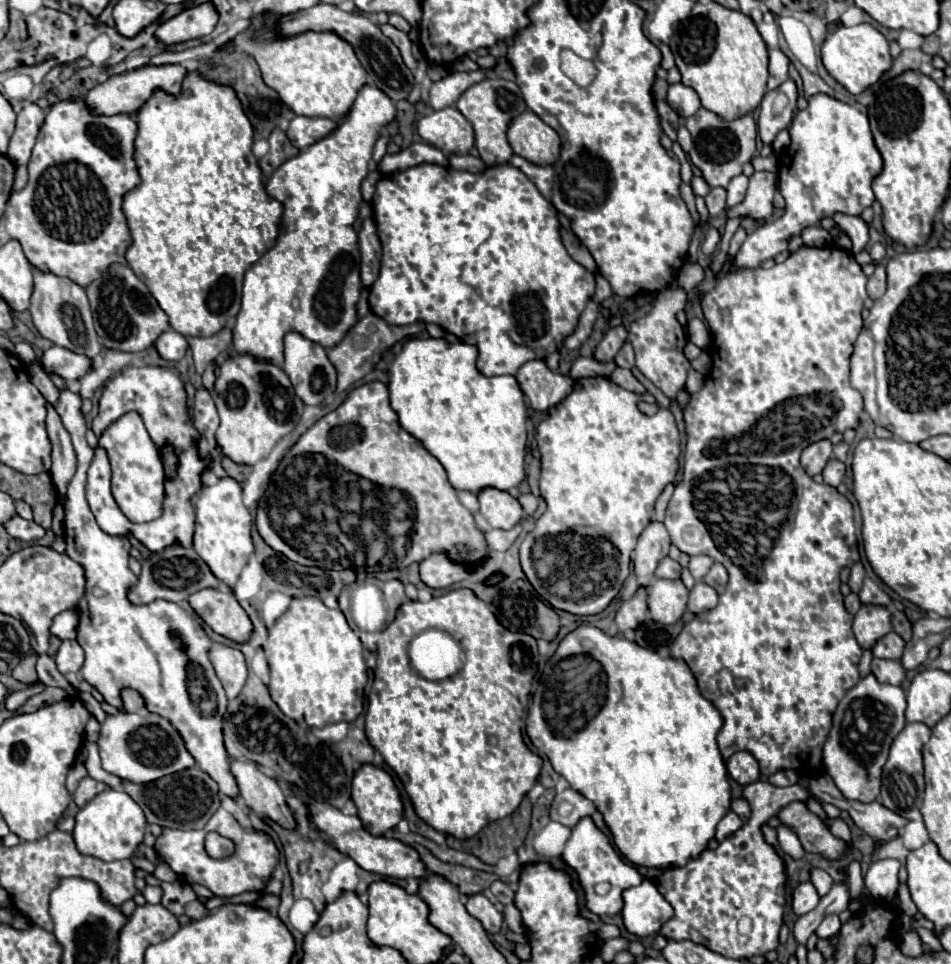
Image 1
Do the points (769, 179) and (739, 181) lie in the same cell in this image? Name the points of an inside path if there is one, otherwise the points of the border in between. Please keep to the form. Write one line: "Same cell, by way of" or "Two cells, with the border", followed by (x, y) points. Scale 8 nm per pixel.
Two cells, with the border (729, 210), (738, 207), (738, 205), (742, 204), (743, 200), (745, 200), (747, 188), (749, 187), (749, 178)

